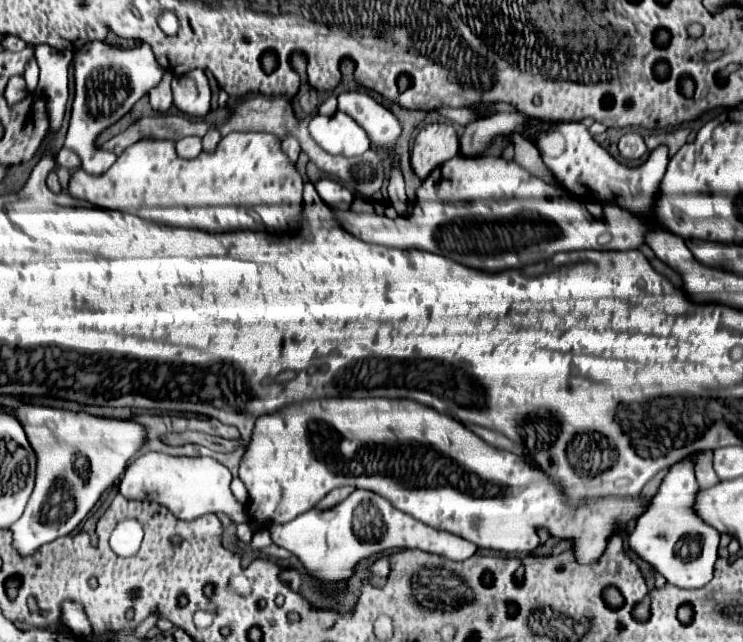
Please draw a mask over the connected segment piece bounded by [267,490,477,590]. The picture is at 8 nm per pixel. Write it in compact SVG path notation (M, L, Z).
M355 490L339 506L335 506L331 510L317 512L313 508L311 512L303 512L303 516L297 516L295 520L291 520L287 524L267 524L267 530L271 534L273 544L277 544L277 546L289 550L291 554L295 554L315 578L325 582L323 584L325 590L341 588L341 582L351 576L353 566L359 560L363 560L363 558L367 558L367 556L371 556L375 552L387 550L387 548L417 548L417 550L431 552L431 554L443 554L449 560L467 560L477 552L477 546L471 544L469 540L463 540L461 536L455 536L455 534L451 534L447 530L435 530L429 524L423 524L423 522L415 520L413 516L403 514L393 504L389 504L389 500L385 500L383 496L379 496L375 492L369 492L369 490Z

